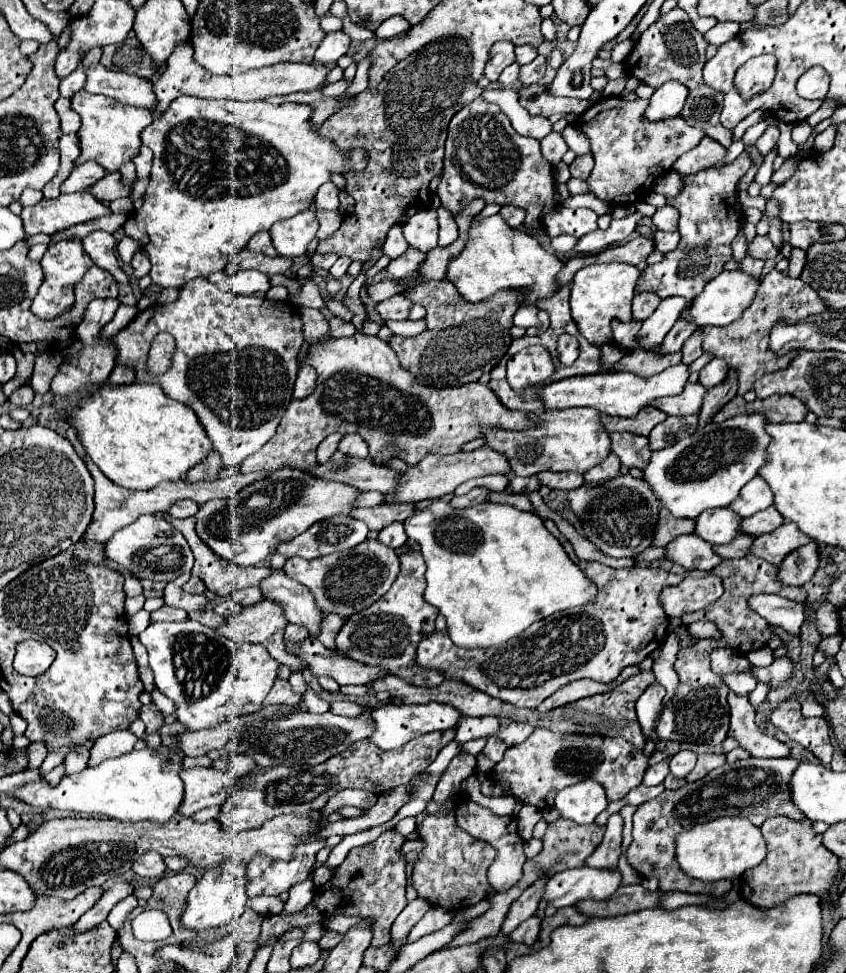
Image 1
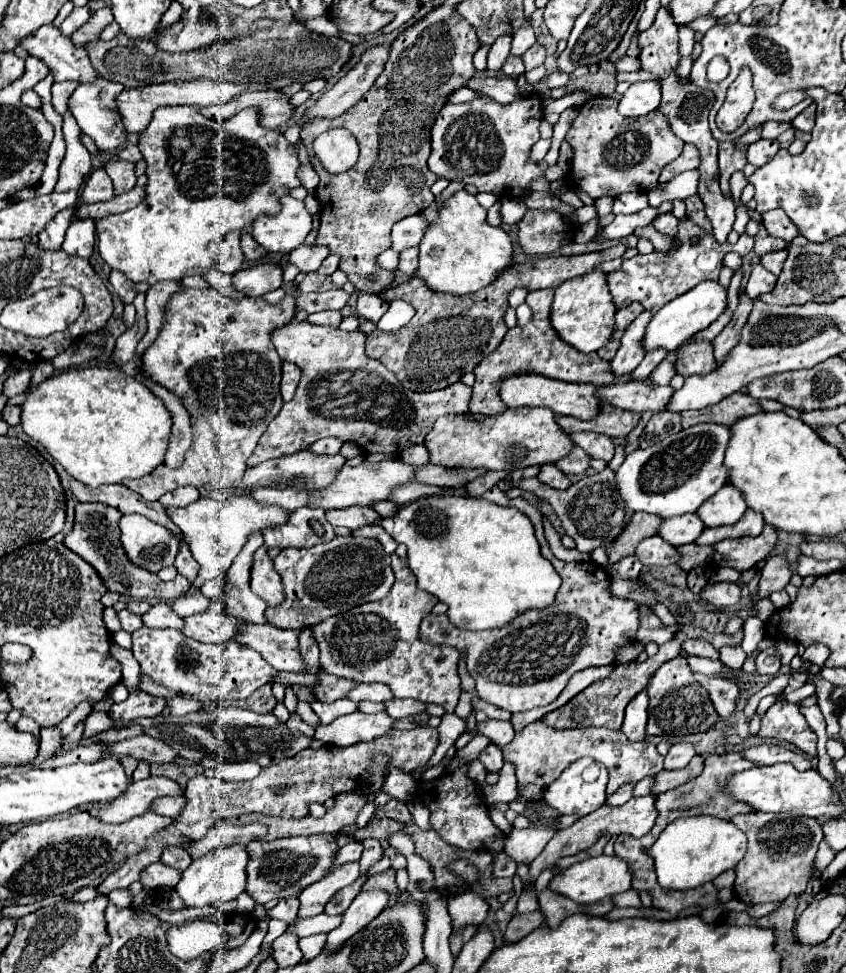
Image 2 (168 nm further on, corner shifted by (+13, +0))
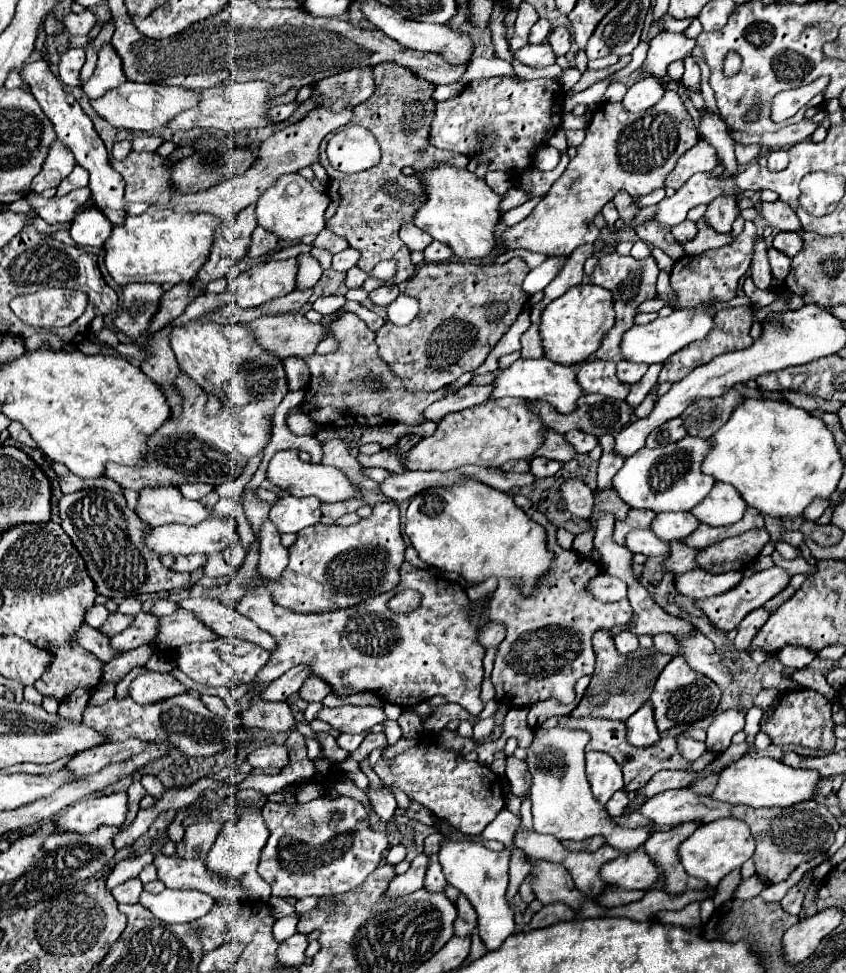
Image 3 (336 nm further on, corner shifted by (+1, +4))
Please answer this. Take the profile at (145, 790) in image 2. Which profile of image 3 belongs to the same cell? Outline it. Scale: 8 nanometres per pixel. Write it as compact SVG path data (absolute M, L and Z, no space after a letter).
M126 793L88 797L60 811L56 819L52 819L52 823L56 823L56 831L70 831L82 835L96 831L100 825L120 827L126 819L128 811L126 803L128 803Z

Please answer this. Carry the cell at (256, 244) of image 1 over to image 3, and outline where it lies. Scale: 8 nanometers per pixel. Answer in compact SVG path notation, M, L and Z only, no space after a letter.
M256 227L254 233L252 233L252 243L250 243L250 249L248 249L248 257L256 259L256 257L264 257L268 253L272 253L278 245L278 237L262 227Z

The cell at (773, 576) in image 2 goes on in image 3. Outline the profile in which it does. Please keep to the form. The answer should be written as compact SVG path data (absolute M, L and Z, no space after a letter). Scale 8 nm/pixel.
M772 567L772 569L766 569L766 571L758 571L754 573L752 577L744 577L742 583L738 583L738 587L722 593L722 595L714 595L714 597L706 597L702 601L696 601L694 605L708 617L708 621L720 629L720 631L732 631L734 627L740 625L740 621L754 609L762 607L768 599L772 599L776 593L780 593L786 585L790 583L790 577L784 569L780 567Z

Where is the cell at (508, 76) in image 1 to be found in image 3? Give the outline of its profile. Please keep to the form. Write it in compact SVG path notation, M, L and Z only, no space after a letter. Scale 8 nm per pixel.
M548 43L526 45L518 51L514 51L514 57L530 67L548 67L548 65L556 63L556 55L554 55L554 51L550 51Z

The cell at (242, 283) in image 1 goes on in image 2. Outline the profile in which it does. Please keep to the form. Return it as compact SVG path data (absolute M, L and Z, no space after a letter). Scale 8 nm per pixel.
M266 263L242 269L232 275L234 289L248 297L260 297L268 291L274 291L280 287L280 283L282 283L282 269Z

